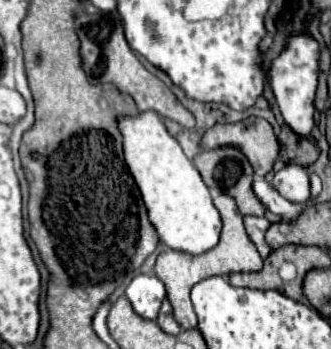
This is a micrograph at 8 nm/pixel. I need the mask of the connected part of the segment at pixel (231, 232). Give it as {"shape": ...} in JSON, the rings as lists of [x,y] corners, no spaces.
{"shape":[[[220,195],[214,199],[222,219],[224,219],[224,231],[220,235],[220,243],[202,253],[202,255],[190,255],[190,253],[184,253],[184,251],[174,251],[174,249],[168,249],[164,253],[158,255],[156,259],[156,275],[164,281],[166,285],[166,293],[168,293],[168,299],[174,307],[174,317],[176,321],[180,323],[182,329],[192,329],[198,325],[196,321],[196,313],[194,313],[194,307],[192,307],[192,299],[190,299],[190,291],[196,283],[212,277],[212,275],[230,275],[230,273],[244,273],[244,271],[260,271],[264,261],[256,249],[256,245],[252,243],[252,239],[248,237],[246,233],[246,227],[244,227],[244,215],[238,211],[238,205],[236,201],[230,197],[230,195]]]}

